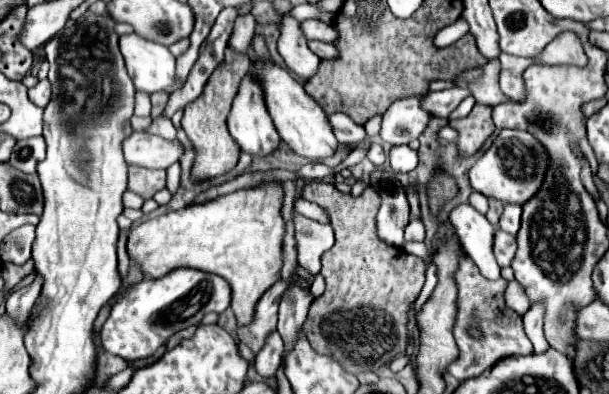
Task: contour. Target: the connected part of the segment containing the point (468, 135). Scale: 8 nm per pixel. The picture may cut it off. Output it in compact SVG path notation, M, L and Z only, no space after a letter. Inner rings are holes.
M476 105L468 117L448 123L458 131L458 153L462 157L474 155L484 145L484 141L494 133L490 113L492 113L490 107Z

